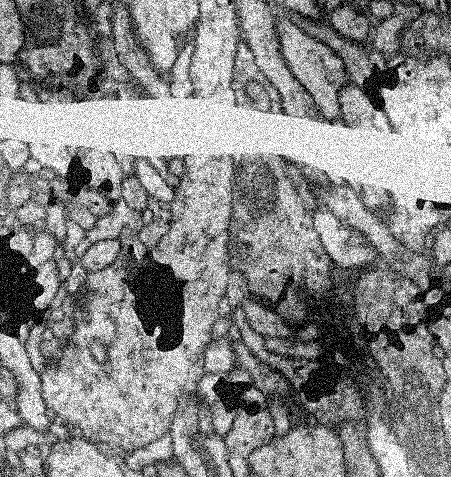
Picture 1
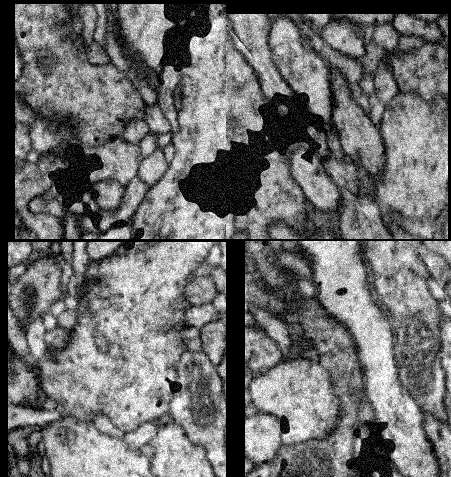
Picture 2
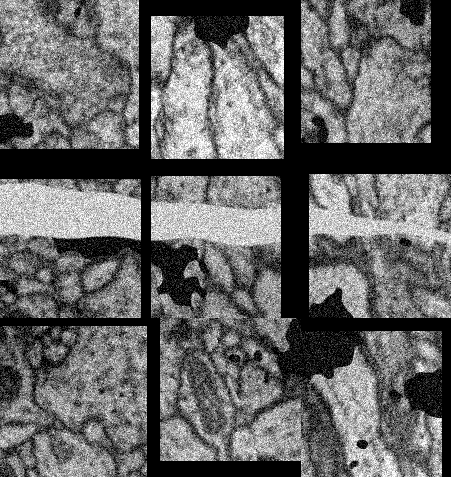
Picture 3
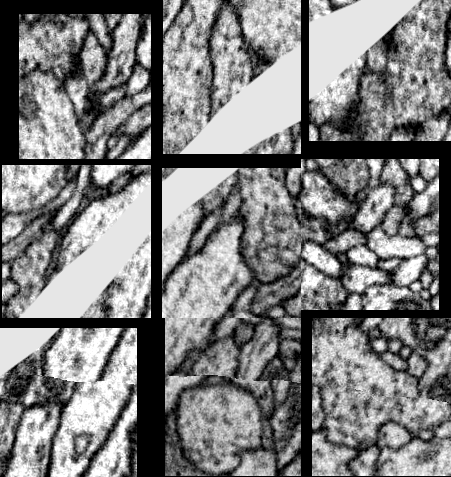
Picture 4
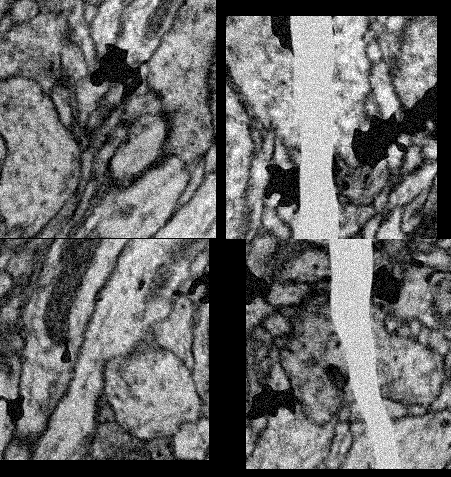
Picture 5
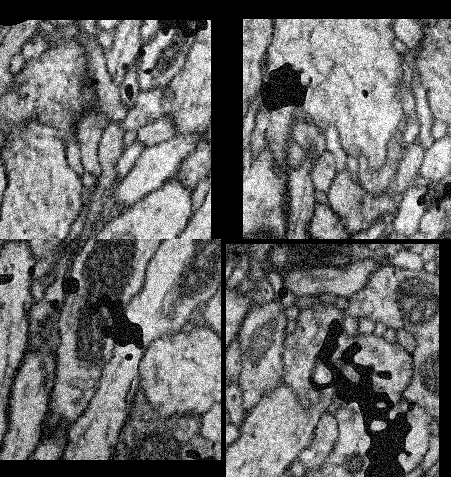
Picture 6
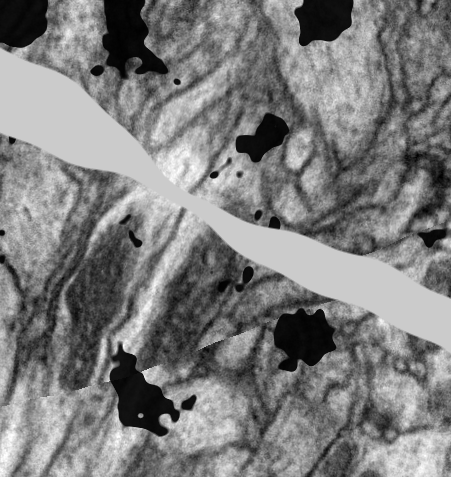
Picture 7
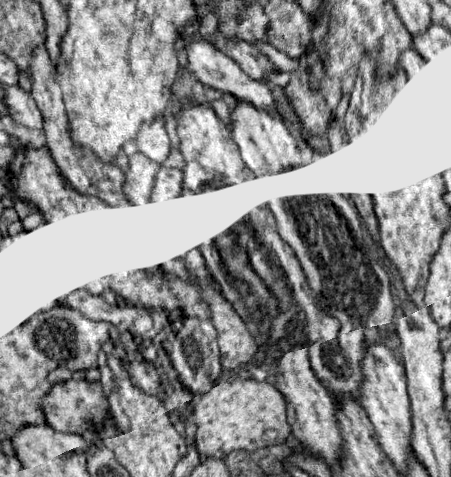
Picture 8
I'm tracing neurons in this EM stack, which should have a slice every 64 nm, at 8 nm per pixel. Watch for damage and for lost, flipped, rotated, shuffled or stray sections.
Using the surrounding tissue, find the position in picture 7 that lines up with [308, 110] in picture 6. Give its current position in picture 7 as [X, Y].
[286, 82]

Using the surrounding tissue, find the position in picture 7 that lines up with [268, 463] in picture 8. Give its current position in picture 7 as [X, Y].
[174, 467]

